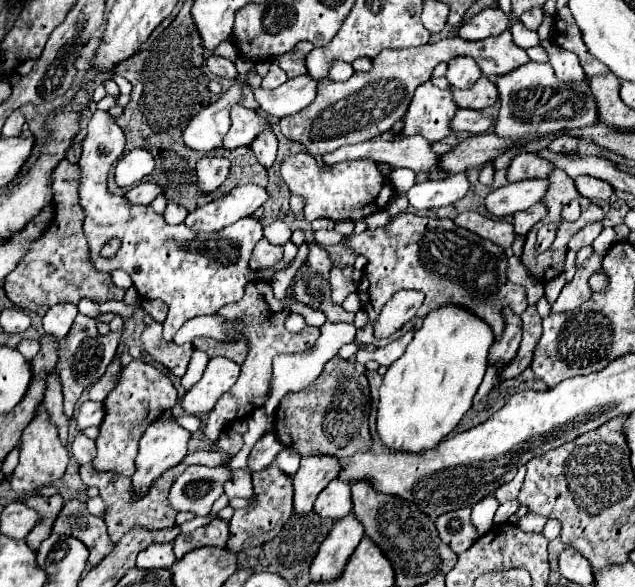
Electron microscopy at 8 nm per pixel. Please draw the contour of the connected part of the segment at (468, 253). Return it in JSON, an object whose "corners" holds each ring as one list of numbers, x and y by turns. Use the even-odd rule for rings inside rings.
{"corners":[[402,213,390,219,390,223,382,229,366,229,360,235,352,235,350,247,368,257,362,283,358,287,362,309,364,309,364,301,368,301,366,303,368,325,360,329,356,335,356,341,360,343,384,347,412,329,414,320,406,323,388,338,374,337,372,323,378,319,386,301,396,291,402,291,402,289,418,289,425,295,424,303,415,319,420,314,430,312,434,307,454,301,458,305,464,305,466,309,472,309,472,313,484,319,492,327,496,339,500,339,504,333,502,311,512,309,512,313,520,315,528,307,524,287,510,283,506,277,504,249,500,245,494,245,488,239,478,237,476,233,468,229,456,227,450,219,432,219,432,217,420,217,414,213],[364,279,368,287,366,299,364,299]]}

